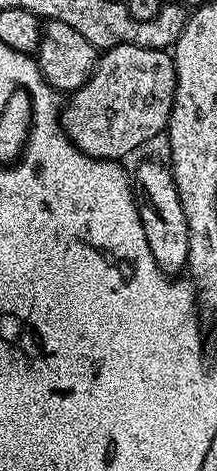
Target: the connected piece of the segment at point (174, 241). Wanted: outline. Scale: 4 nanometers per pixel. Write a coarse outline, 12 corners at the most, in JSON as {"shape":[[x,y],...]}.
{"shape":[[140,165],[139,217],[154,262],[186,270],[189,229],[175,178]]}

